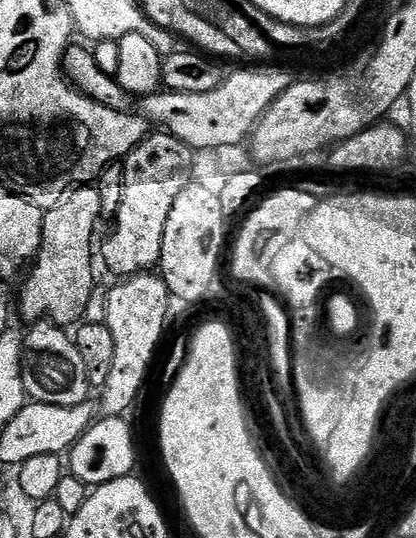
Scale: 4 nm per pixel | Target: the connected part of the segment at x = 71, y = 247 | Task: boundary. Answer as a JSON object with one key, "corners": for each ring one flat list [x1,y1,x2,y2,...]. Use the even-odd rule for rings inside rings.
{"corners":[[81,185,44,211,40,248,27,272,28,280,27,275,23,280,24,288,22,283,18,291,18,311,28,321,47,321,68,329,87,316,90,297,98,287,92,272,92,238,96,222,102,219,101,209,98,187]]}

